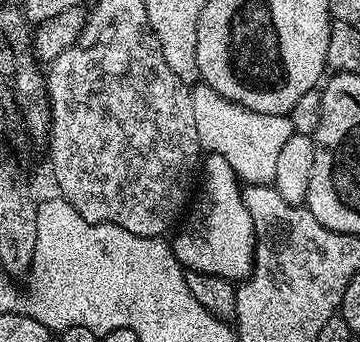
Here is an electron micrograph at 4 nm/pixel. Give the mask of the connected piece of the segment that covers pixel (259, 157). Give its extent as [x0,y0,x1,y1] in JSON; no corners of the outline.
[190,80,291,186]

